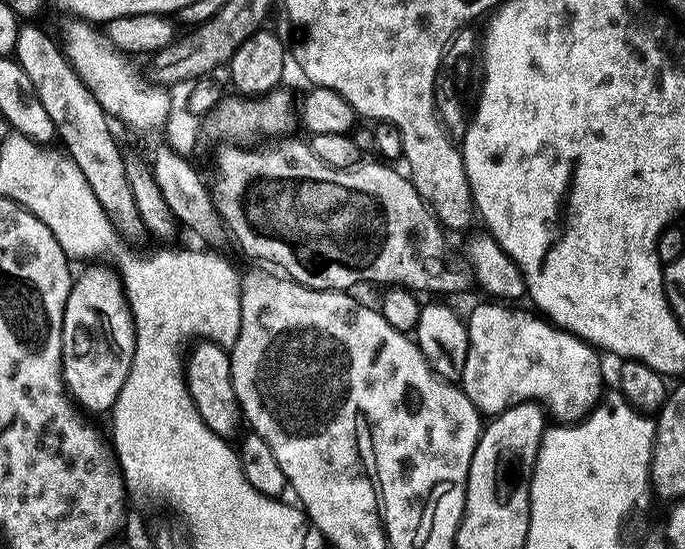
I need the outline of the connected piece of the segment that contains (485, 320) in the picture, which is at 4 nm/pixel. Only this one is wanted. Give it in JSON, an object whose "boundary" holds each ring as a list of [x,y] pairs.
{"boundary":[[[504,302],[480,304],[469,316],[468,357],[462,377],[464,393],[470,402],[485,417],[499,416],[516,404],[535,402],[556,422],[579,422],[601,403],[604,392],[604,368],[600,365],[601,353],[588,341],[556,327],[535,311],[523,312],[520,306],[509,306]]]}

